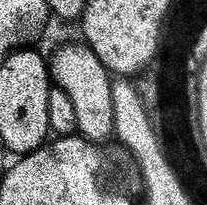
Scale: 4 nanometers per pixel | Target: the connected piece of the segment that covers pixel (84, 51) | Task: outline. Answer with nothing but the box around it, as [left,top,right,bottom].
[47,43,114,143]

